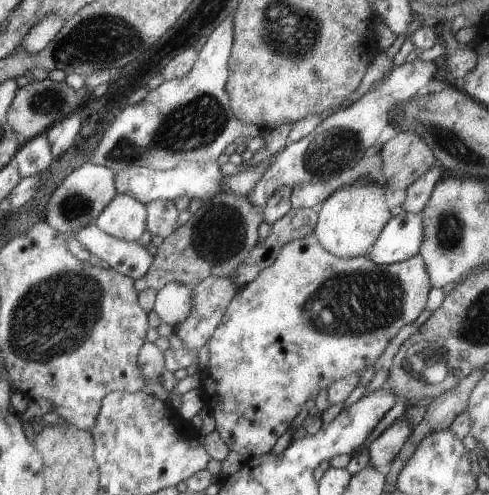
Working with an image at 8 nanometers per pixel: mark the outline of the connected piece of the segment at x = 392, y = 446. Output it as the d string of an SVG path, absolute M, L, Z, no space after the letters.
M404 416L381 433L370 446L368 446L370 466L380 470L388 462L392 462L402 450L404 443L410 436L414 426Z

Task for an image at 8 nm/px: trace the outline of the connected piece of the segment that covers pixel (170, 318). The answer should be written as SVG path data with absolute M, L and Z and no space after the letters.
M184 283L165 284L155 298L154 312L172 327L184 322L192 310L192 289L194 286Z

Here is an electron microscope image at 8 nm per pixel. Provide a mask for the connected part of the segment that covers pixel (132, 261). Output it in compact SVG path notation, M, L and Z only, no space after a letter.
M94 222L73 235L84 248L89 250L90 254L107 262L110 268L120 274L132 277L134 280L144 276L154 260L140 242L125 241L107 235Z

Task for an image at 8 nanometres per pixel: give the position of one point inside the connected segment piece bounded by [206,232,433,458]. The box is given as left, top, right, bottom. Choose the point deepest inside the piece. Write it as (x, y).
(311, 318)

